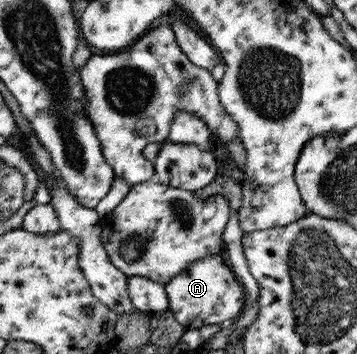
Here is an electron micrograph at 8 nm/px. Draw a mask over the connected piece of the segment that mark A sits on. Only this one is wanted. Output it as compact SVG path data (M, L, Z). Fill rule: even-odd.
M221 254L206 256L184 268L182 273L167 283L166 291L170 299L170 311L187 329L198 329L203 325L216 325L216 323L223 325L232 321L244 307L243 284L236 281Z

